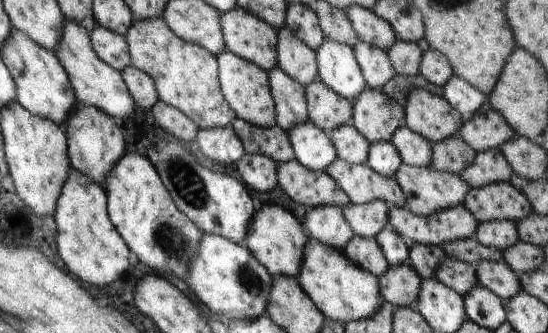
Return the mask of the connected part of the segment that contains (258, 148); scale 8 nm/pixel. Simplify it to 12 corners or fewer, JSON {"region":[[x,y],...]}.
{"region":[[237,117],[231,127],[245,154],[277,165],[294,160],[289,136],[278,126],[258,128]]}

